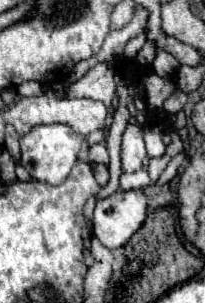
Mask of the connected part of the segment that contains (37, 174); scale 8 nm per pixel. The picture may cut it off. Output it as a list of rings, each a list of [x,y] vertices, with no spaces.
[[[36,125],[26,135],[20,137],[20,151],[22,151],[20,163],[26,167],[32,179],[48,185],[60,185],[78,161],[82,139],[84,137],[68,125]]]

